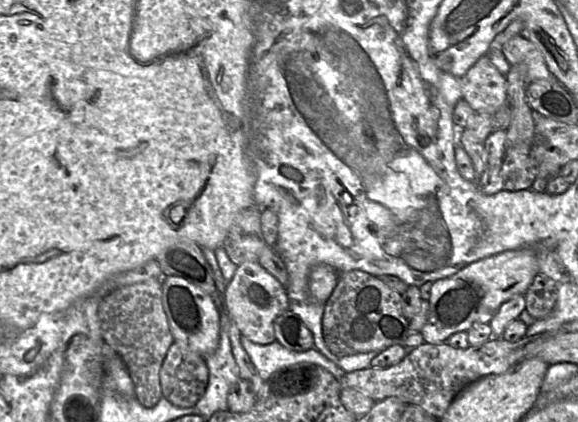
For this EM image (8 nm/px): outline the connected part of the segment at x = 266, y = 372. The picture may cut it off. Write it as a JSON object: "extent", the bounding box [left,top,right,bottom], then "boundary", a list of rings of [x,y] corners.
{"extent":[241,335,346,380],"boundary":[[[242,335],[241,342],[263,380],[269,380],[276,372],[300,363],[310,363],[322,367],[337,379],[346,374],[344,370],[326,358],[317,349],[296,352],[288,350],[278,341],[267,345],[260,345]]]}

